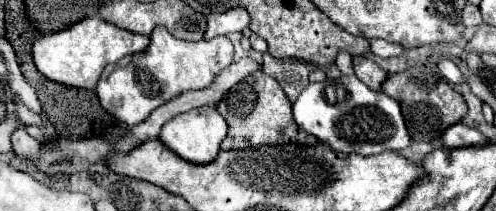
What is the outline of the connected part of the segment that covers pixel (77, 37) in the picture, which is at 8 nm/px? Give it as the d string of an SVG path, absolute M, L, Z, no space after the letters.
M88 16L80 20L78 24L64 28L62 32L44 34L34 42L32 54L36 68L52 82L60 82L74 88L86 88L92 90L102 74L102 70L108 64L118 62L126 54L142 52L148 48L148 38L130 30L122 30L118 26L112 26L110 22L102 20L100 16Z

